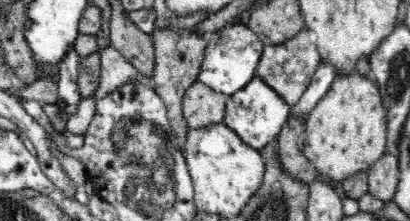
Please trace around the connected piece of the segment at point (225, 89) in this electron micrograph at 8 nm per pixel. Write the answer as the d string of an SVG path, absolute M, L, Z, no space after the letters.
M243 22L227 24L220 30L208 34L207 49L200 64L197 80L226 97L235 94L252 80L264 46L265 44L260 42L256 34Z

